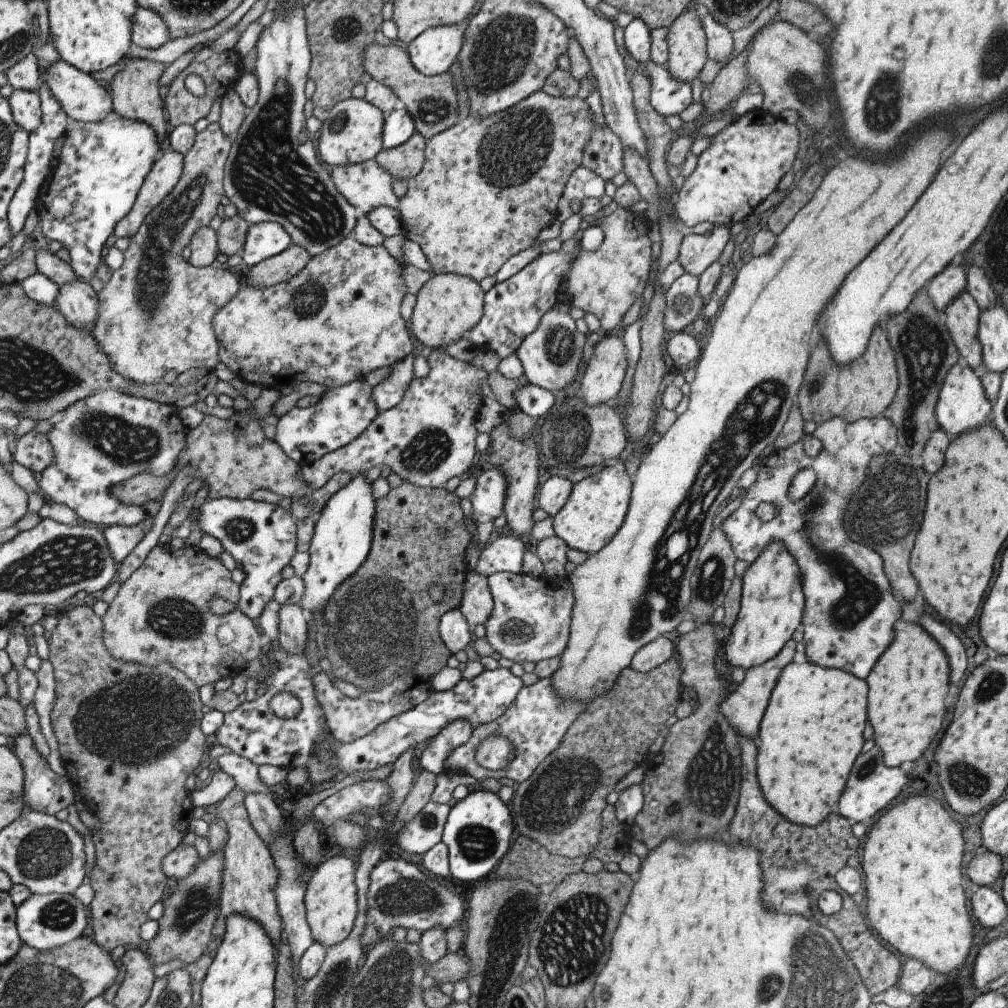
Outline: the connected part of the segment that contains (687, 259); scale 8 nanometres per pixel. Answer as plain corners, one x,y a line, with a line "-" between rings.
714,225
709,236
695,235
686,231
677,255
677,262
685,273
699,276
717,256
729,238
728,227

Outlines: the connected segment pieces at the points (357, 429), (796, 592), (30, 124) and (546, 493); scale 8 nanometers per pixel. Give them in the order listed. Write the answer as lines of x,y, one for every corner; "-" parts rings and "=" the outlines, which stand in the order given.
359,378
343,386
328,388
321,396
317,396
317,401
311,406
294,406
290,412
277,417
273,441
294,464
308,464
319,460
324,454
355,440
379,414
371,396
371,389
363,378
=
781,542
767,544
745,569
741,578
739,612
723,647
724,659
730,668
747,669
763,664
779,654
791,639
791,634
799,626
805,603
799,573
793,556
=
15,88
7,97
12,118
21,130
30,133
40,123
40,102
37,90
=
549,475
549,478
537,490
537,506
549,517
555,516
569,496
571,482
561,475

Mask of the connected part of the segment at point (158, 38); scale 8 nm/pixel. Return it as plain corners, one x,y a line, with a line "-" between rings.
137,6
131,16
131,40
145,50
155,50
169,41
169,30
165,22
154,12

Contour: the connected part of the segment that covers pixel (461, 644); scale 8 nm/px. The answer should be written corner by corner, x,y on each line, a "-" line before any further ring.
458,608
444,612
438,620
439,638
451,655
464,650
463,648
470,644
470,630

